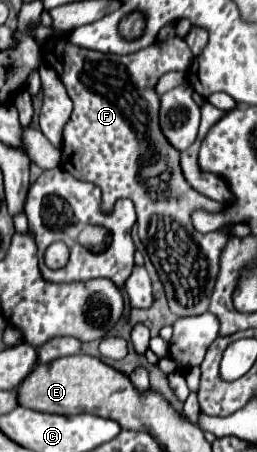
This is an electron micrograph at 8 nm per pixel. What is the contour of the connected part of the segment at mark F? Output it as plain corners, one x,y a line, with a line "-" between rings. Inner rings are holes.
51,37
51,39
47,39
47,41
43,43
43,47
41,47
41,57
45,59
45,63
47,63
49,67
53,67
53,69
57,71
59,79
65,83
67,93
69,93
69,97
71,97
71,101
73,101
73,113
71,113
71,119
69,119
69,123
65,125
65,131
63,131
63,147
61,147
63,157
61,157
61,167
63,167
67,173
71,173
73,177
79,177
79,179
83,179
83,181
89,181
89,183
95,183
95,185
101,187
101,209
103,209
103,211
109,211
109,209
113,207
113,203
118,199
123,199
123,197
131,199
131,201
135,203
135,209
137,209
139,239
143,241
143,245
145,245
145,249
147,249
147,253
149,253
149,257
151,257
151,263
155,265
155,269
157,269
157,273
159,273
159,279
161,279
161,283
163,283
163,289
165,289
165,295
167,295
167,301
169,301
169,307
171,307
173,315
177,315
177,317
191,317
191,315
203,315
203,313
207,313
207,309
209,309
209,299
211,299
211,293
213,293
217,275
219,275
221,253
223,253
223,247
227,245
227,241
231,239
231,227
233,227
233,223
223,225
223,227
219,227
217,231
205,233
205,235
193,229
193,223
191,223
193,211
203,209
203,211
219,213
219,211
225,211
227,205
217,203
217,201
201,195
201,193
195,191
195,189
187,183
187,179
183,177
181,165
179,165
181,153
167,141
167,137
165,137
163,131
161,131
161,125
159,125
159,95
155,93
155,85
157,85
157,81
159,81
161,75
169,73
169,71
187,71
187,69
191,67
191,63
193,63
193,53
191,53
191,49
187,47
187,43
185,43
181,37
173,37
173,39
165,41
165,43
153,43
153,45
141,49
141,51
137,51
137,53
111,55
111,53
99,53
99,51
89,51
89,49
73,47
65,37

